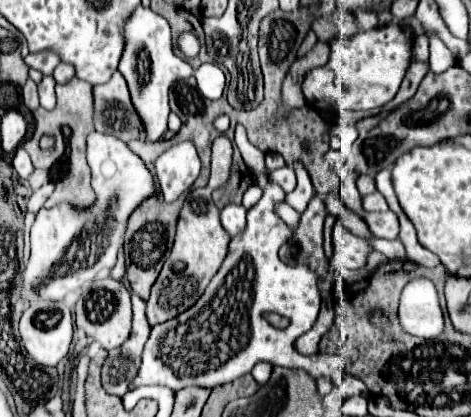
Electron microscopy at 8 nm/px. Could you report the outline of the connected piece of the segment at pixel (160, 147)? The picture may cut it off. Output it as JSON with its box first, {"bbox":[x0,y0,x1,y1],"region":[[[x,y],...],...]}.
{"bbox":[128,140,170,168],"region":[[[140,140],[128,142],[130,150],[136,152],[150,168],[154,166],[156,158],[158,158],[164,150],[168,150],[168,144],[170,144],[170,142],[140,142]]]}

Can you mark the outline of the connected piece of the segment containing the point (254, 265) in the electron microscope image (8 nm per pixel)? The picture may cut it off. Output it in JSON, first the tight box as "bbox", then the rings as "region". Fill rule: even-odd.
{"bbox":[132,174,340,390],"region":[[[256,174],[256,184],[264,190],[264,194],[262,194],[260,202],[248,210],[246,232],[242,232],[242,236],[232,238],[230,248],[228,248],[228,256],[226,256],[222,268],[212,278],[212,284],[206,288],[206,292],[198,300],[198,304],[194,304],[194,308],[182,312],[180,316],[176,316],[168,322],[156,324],[152,328],[152,334],[146,342],[146,348],[142,354],[142,364],[140,364],[140,370],[138,370],[138,376],[132,384],[132,388],[144,386],[144,384],[166,386],[170,390],[180,390],[186,386],[214,388],[218,384],[226,384],[226,382],[232,382],[232,380],[248,374],[254,368],[254,364],[260,360],[270,362],[272,366],[302,368],[302,370],[310,372],[310,376],[314,376],[314,378],[330,376],[334,382],[334,374],[340,372],[336,368],[336,354],[320,354],[318,352],[312,356],[302,356],[294,350],[294,340],[300,334],[308,332],[308,328],[312,328],[316,318],[318,318],[318,312],[320,312],[320,286],[318,286],[320,276],[306,264],[288,266],[278,258],[278,248],[294,236],[292,228],[286,222],[282,222],[282,218],[274,210],[276,204],[286,200],[286,192],[282,188],[276,188],[276,184],[270,184],[266,174]],[[268,310],[290,318],[292,320],[290,326],[284,330],[270,326],[262,318],[262,312],[268,312]]]}

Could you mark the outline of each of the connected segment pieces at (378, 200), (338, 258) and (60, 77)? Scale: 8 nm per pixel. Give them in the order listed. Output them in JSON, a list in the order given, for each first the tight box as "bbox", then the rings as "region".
[{"bbox":[362,192,388,212],"region":[[[374,192],[362,198],[362,207],[366,212],[372,212],[372,210],[386,212],[388,210],[388,204],[380,192]]]},{"bbox":[332,222,370,270],"region":[[[340,222],[334,226],[334,256],[332,256],[332,268],[350,268],[360,270],[366,266],[366,254],[370,252],[370,246],[350,234]]]},{"bbox":[54,62,76,82],"region":[[[60,62],[58,66],[56,66],[56,70],[54,70],[54,78],[56,78],[56,82],[68,82],[68,80],[72,80],[76,76],[76,72],[74,72],[74,68],[70,68],[70,64],[66,64],[66,62]]]}]

